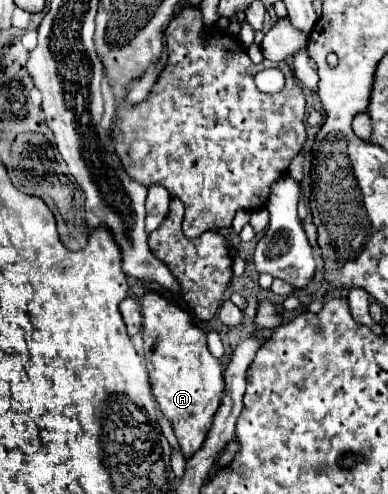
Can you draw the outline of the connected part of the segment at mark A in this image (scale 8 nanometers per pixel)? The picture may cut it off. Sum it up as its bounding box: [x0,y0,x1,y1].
[141,290,223,456]

